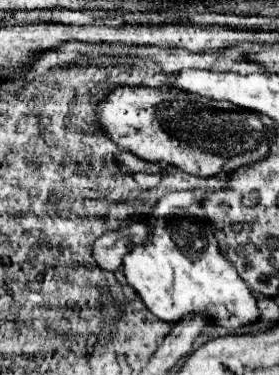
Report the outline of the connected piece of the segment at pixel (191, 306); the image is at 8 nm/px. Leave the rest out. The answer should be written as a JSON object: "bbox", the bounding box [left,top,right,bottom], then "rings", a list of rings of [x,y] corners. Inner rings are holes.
{"bbox":[123,219,261,329],"rings":[[[163,219],[155,221],[153,241],[133,247],[123,263],[127,283],[137,291],[147,309],[163,321],[177,323],[191,315],[203,315],[215,319],[211,321],[213,325],[229,329],[261,321],[257,299],[247,283],[227,265],[227,257],[219,253],[215,237],[197,221],[179,221],[175,225]]]}

